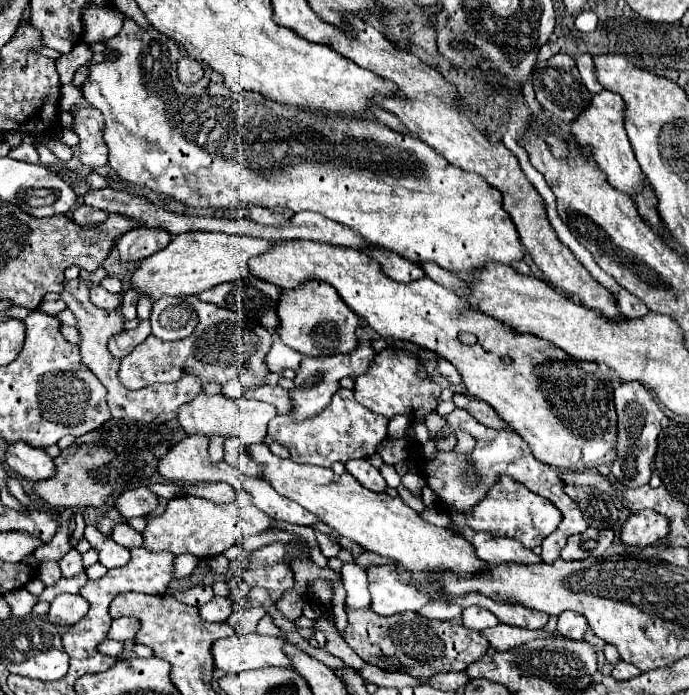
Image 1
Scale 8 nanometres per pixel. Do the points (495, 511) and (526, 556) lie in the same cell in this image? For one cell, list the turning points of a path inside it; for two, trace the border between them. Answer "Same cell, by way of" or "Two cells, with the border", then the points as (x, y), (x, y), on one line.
Two cells, with the border (462, 536), (462, 532), (465, 529), (476, 532), (482, 531), (495, 537), (516, 539), (527, 549), (533, 550)

